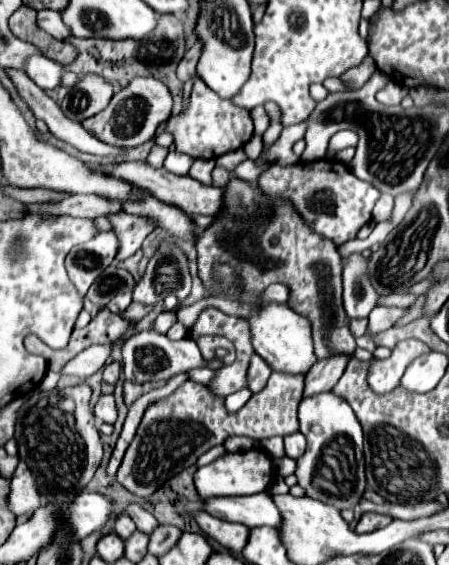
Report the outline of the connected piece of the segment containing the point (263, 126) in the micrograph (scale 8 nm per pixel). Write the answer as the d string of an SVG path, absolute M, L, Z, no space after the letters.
M263 106L253 108L253 110L251 110L251 118L253 118L253 122L255 122L255 134L263 136L265 130L269 128L269 124L271 124L271 118L269 118L269 114L265 112L265 108L263 108Z

